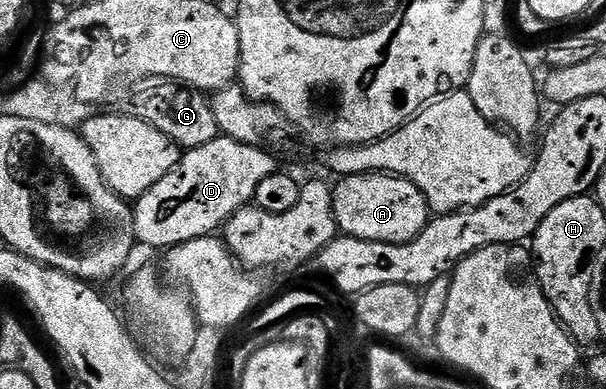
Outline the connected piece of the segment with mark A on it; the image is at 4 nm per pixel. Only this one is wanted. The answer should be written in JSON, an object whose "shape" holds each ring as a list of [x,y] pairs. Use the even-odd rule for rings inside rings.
{"shape":[[[378,172],[343,177],[332,189],[332,205],[337,229],[343,235],[370,242],[405,244],[418,238],[430,219],[426,198],[414,182]]]}

